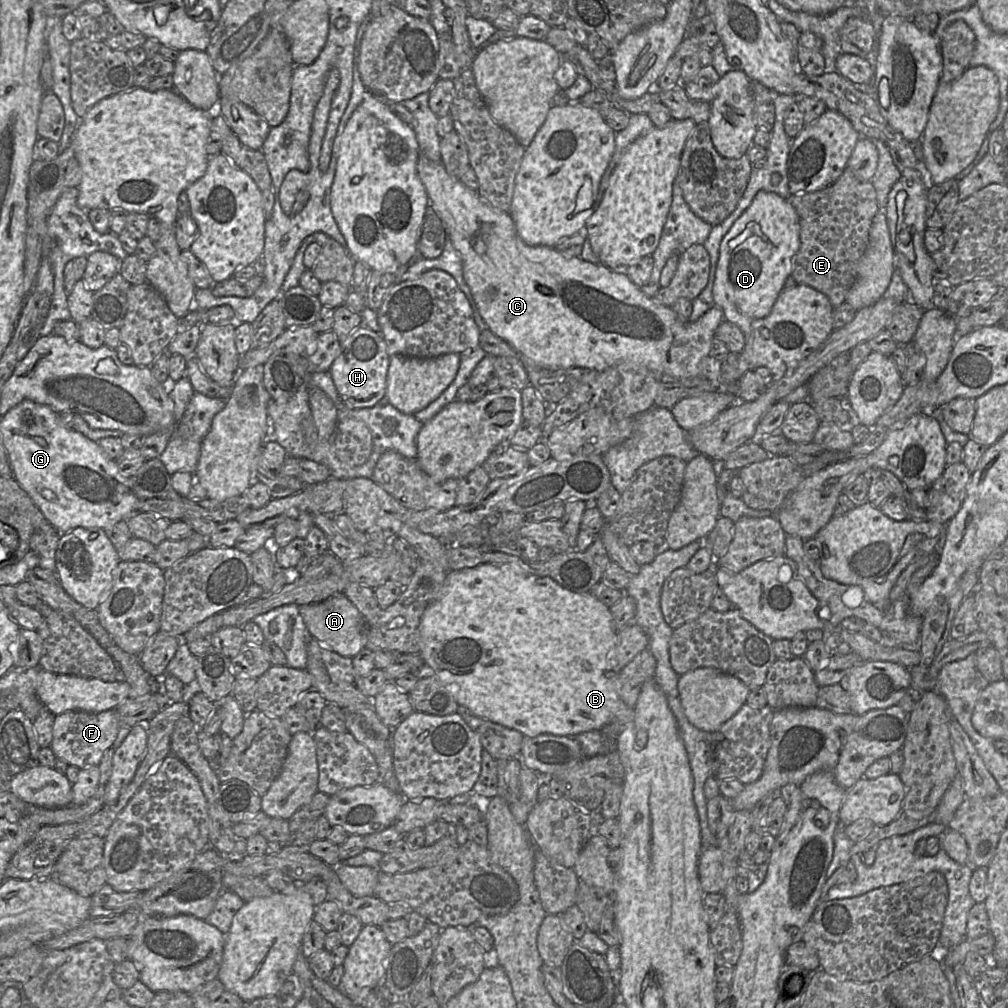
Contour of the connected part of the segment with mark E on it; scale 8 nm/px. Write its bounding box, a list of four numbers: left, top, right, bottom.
[787,167,880,307]

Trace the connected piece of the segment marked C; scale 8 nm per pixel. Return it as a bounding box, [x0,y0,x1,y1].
[417,154,724,379]

